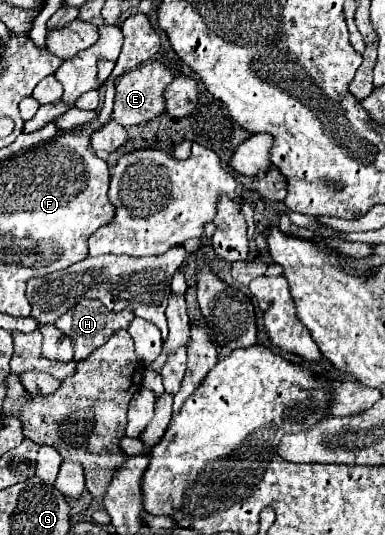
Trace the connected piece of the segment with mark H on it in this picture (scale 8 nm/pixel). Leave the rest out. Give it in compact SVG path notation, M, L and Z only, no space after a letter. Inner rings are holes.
M81 300L61 316L55 326L63 330L75 348L75 360L85 360L95 348L103 346L109 336L121 328L129 328L133 312L109 312L99 300Z

